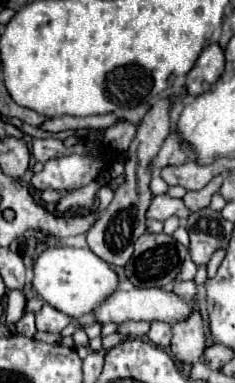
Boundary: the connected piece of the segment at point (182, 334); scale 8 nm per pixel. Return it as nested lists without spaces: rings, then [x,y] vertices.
[[[193,304],[193,314],[179,324],[173,324],[173,340],[171,340],[171,352],[177,360],[183,364],[195,364],[201,360],[201,354],[205,350],[205,330],[203,320],[199,316],[197,304]]]

